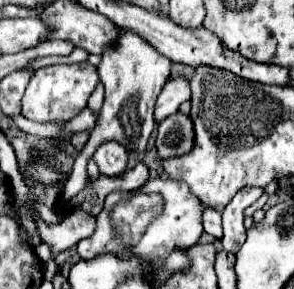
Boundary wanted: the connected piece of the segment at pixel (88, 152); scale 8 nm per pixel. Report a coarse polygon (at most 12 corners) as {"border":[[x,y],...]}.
{"border":[[123,30],[105,50],[105,100],[61,196],[88,182],[100,143],[145,152],[171,60]]}

